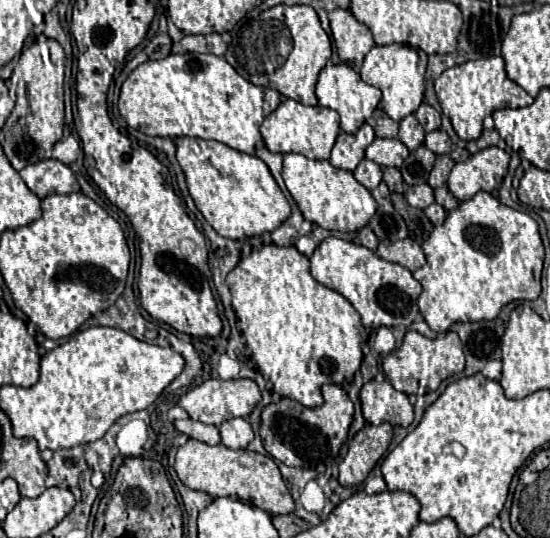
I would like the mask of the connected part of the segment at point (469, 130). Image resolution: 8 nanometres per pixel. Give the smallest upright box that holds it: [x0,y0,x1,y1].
[435,57,533,141]

